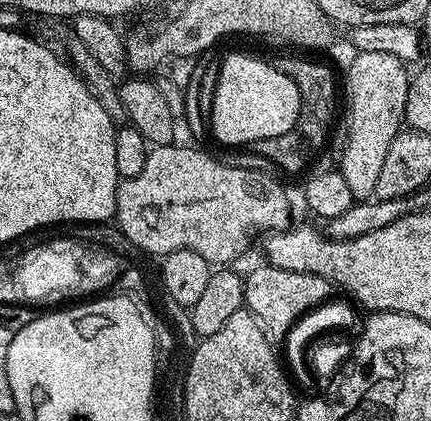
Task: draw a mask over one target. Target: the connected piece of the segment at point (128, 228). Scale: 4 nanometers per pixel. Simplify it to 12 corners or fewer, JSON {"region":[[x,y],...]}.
{"region":[[148,149],[114,221],[139,250],[231,264],[292,225],[275,178]]}

